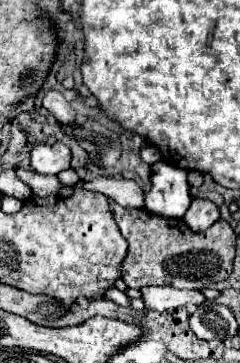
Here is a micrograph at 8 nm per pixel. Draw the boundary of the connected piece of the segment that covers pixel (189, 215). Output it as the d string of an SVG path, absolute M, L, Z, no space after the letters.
M193 199L183 219L193 231L205 231L219 219L219 207L209 199Z

